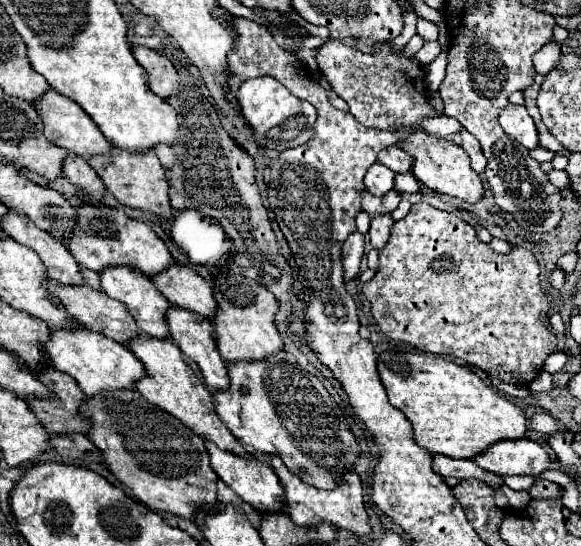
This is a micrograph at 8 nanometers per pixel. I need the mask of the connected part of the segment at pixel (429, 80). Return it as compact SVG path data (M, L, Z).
M443 49L437 59L425 67L425 87L429 93L435 93L445 77L445 57L447 57L447 49Z

